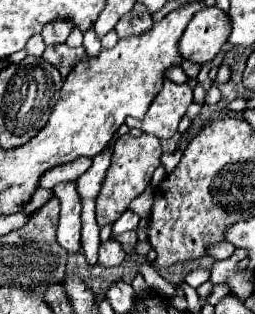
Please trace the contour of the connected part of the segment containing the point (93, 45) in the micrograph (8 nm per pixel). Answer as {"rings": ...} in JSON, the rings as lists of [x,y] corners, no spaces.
{"rings":[[[87,30],[87,32],[85,32],[85,42],[83,42],[83,46],[85,46],[87,54],[91,54],[91,56],[95,56],[95,54],[101,50],[101,42],[99,42],[99,38],[97,38],[97,34],[95,34],[93,30]]]}

